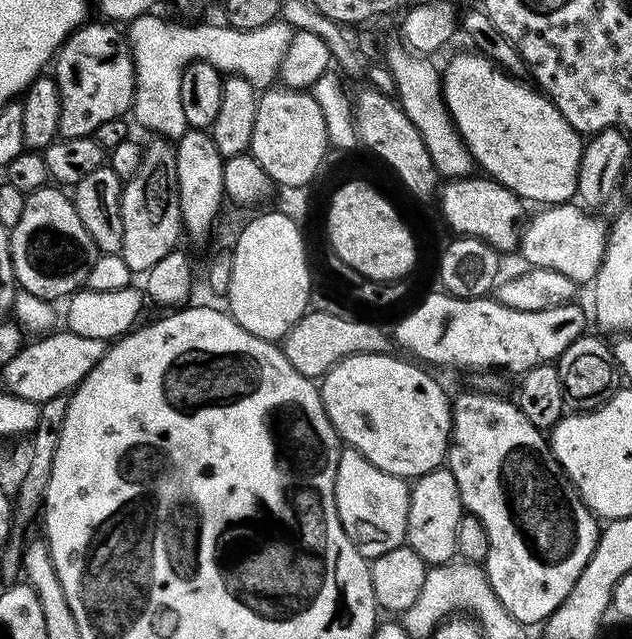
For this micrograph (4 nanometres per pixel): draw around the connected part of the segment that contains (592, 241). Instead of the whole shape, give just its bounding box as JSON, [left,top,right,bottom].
[517,201,608,284]

